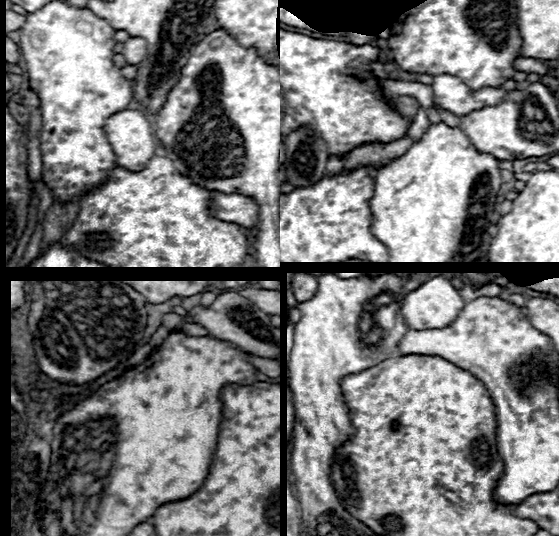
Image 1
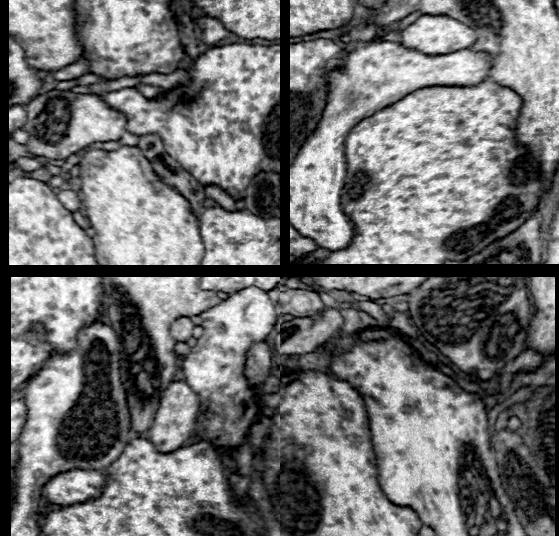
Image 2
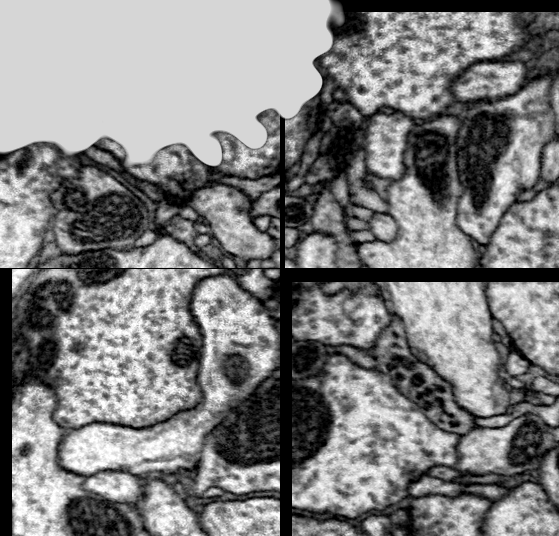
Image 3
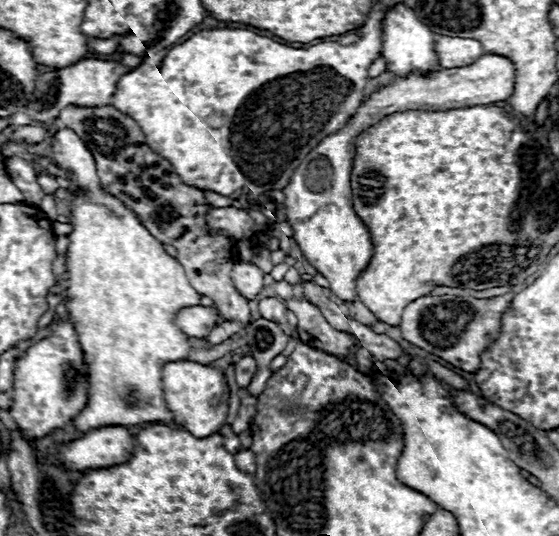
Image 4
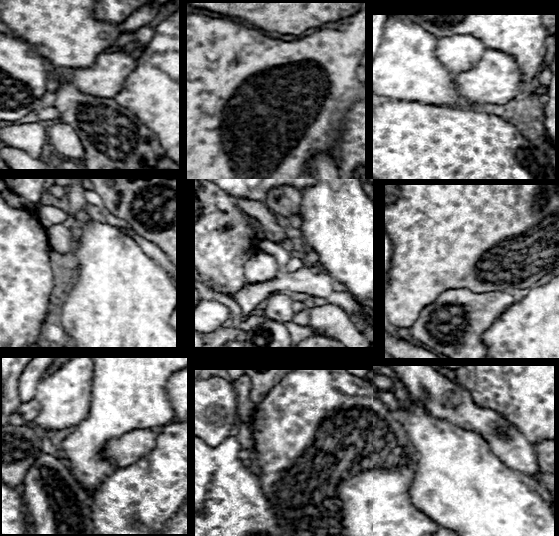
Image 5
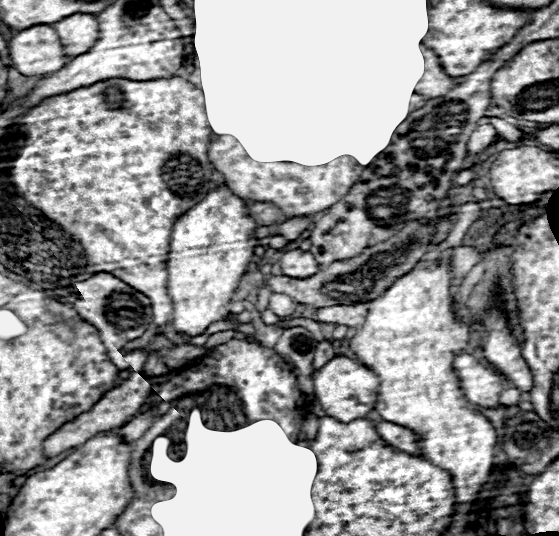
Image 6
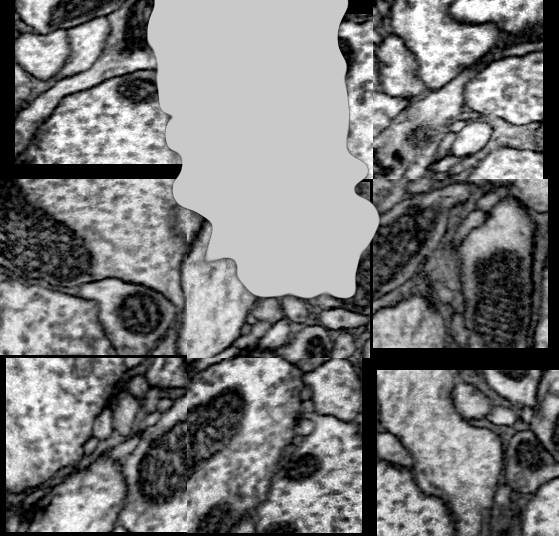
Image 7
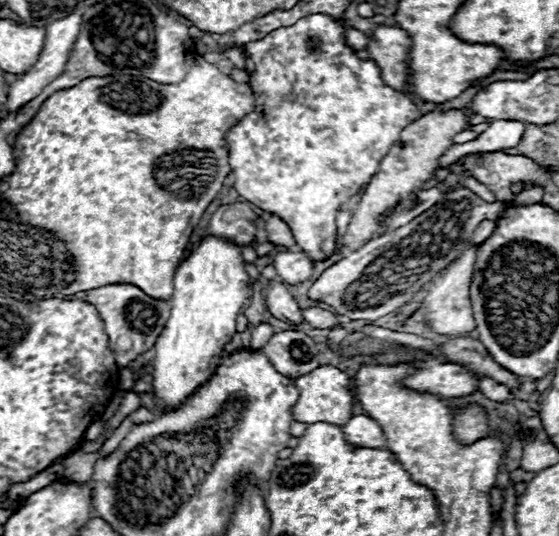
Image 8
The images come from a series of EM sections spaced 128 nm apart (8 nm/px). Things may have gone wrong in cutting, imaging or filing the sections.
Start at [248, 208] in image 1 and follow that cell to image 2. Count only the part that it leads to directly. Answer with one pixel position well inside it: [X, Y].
[67, 489]

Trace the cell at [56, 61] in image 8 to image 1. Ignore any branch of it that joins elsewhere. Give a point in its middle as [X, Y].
[436, 303]

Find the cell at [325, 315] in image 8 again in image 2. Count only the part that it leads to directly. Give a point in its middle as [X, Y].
[180, 329]

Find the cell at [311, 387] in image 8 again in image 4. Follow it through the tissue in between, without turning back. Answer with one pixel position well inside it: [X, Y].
[197, 399]

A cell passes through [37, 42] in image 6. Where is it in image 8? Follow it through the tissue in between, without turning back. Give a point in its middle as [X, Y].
[14, 47]

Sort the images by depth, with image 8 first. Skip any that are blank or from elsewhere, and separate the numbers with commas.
8, 7, 6, 5, 4, 3, 2, 1

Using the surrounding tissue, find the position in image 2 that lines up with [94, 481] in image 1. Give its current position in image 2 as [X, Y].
[462, 483]

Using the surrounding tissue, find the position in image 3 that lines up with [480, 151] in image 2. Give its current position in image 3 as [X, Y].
[92, 356]

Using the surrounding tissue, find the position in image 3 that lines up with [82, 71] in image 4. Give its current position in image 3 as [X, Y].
[482, 473]

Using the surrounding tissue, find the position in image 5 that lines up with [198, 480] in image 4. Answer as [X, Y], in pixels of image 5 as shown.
[201, 488]

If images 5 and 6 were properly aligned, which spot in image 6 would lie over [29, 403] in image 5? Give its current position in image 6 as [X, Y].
[525, 398]

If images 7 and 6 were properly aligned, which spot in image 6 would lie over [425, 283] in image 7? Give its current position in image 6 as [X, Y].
[428, 284]

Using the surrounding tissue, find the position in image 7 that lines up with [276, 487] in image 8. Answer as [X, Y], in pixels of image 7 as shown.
[265, 483]

